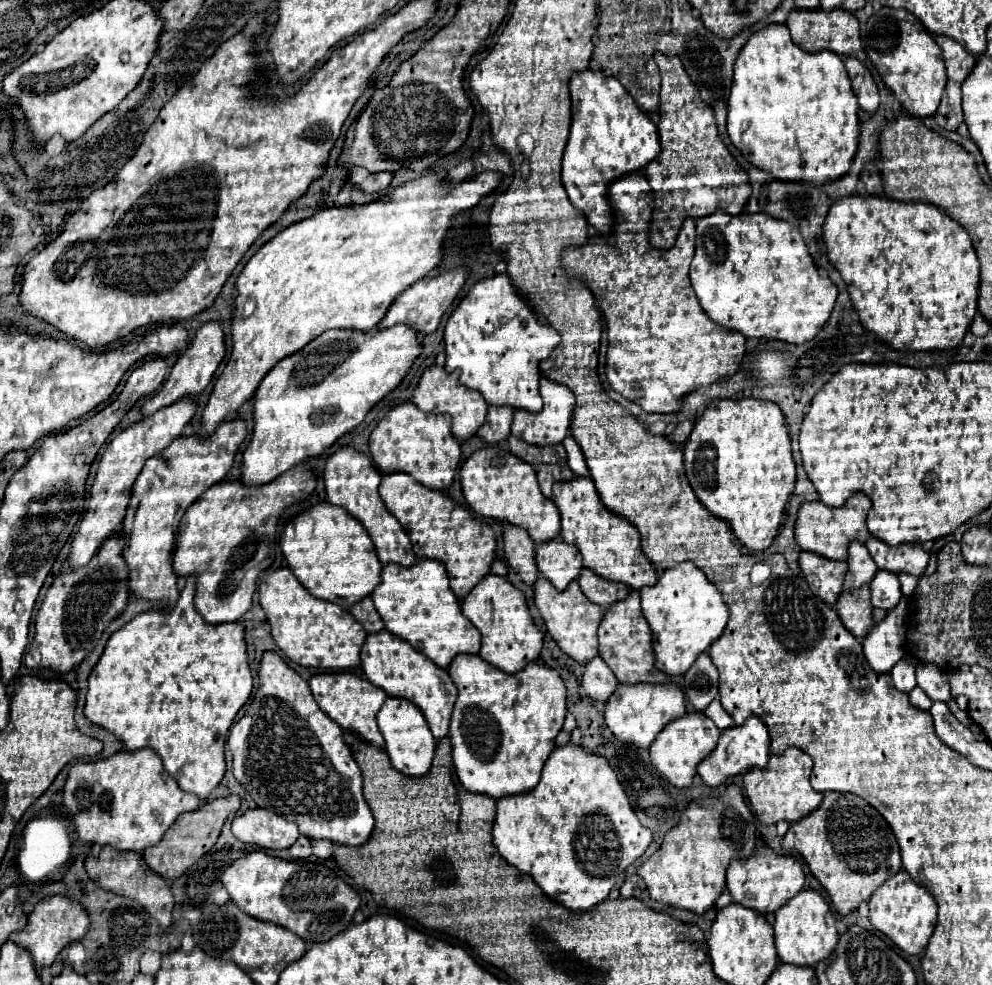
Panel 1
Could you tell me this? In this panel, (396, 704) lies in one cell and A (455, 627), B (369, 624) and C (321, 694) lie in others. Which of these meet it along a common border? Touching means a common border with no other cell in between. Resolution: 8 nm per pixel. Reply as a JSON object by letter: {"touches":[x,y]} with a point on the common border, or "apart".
{"A":"apart","B":"apart","C":{"touches":[377,723]}}

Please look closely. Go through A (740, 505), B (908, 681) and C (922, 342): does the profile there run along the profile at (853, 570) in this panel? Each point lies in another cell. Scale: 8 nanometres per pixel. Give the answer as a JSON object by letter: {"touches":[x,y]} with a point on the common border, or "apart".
{"A":"apart","B":"apart","C":"apart"}

